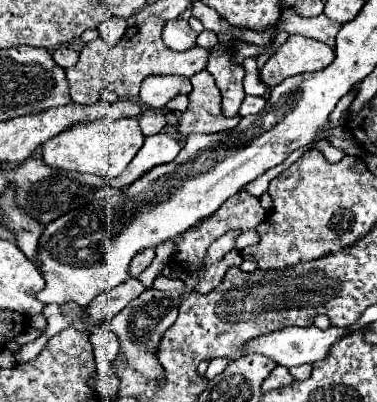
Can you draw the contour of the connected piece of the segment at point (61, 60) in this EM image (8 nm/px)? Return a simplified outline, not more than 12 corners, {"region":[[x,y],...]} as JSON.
{"region":[[69,47],[53,51],[59,67],[67,69],[77,63],[79,55]]}

